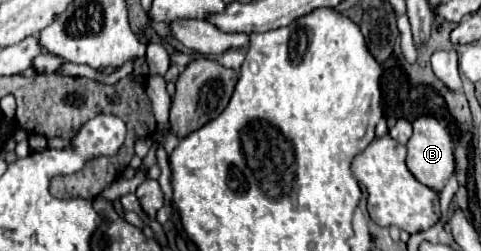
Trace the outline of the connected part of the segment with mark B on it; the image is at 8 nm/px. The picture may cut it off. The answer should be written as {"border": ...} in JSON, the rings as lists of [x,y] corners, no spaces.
{"border":[[[419,117],[413,121],[413,135],[407,143],[407,167],[413,173],[413,177],[427,185],[429,189],[441,193],[445,187],[445,181],[455,169],[453,163],[453,141],[449,137],[449,131],[433,117]]]}

